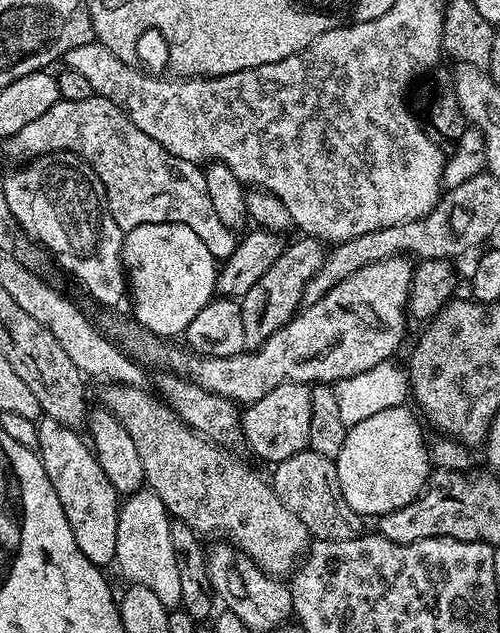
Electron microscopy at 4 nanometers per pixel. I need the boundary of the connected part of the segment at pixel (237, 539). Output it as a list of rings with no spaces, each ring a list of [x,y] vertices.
[[[109,384],[104,387],[100,405],[110,410],[127,428],[135,449],[139,451],[139,461],[143,464],[145,486],[163,500],[166,510],[176,521],[186,522],[198,535],[221,534],[222,539],[228,540],[249,557],[252,562],[274,576],[292,575],[299,563],[304,559],[310,545],[311,535],[308,528],[279,500],[272,485],[265,482],[245,462],[240,462],[233,454],[228,454],[224,445],[218,444],[192,430],[186,422],[166,406],[160,397],[147,394],[147,390],[140,386],[123,386]]]

